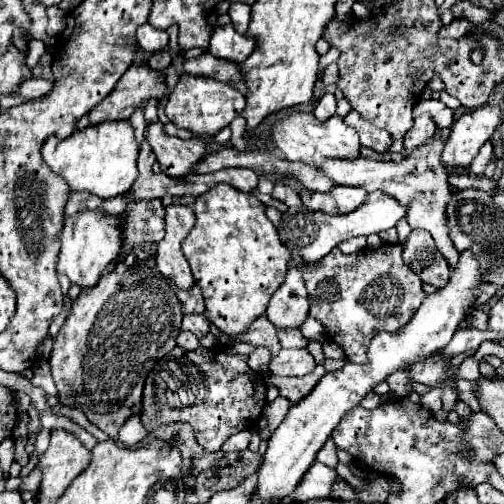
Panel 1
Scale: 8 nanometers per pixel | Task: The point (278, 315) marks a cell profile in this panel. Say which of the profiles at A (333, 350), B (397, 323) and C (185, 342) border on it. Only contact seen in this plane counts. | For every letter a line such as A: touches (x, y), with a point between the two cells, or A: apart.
A: apart
B: touches (307, 292)
C: apart

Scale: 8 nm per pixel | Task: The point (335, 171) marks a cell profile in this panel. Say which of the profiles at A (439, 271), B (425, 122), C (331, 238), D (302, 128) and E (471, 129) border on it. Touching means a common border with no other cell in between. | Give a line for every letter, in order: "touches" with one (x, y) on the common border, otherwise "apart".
A: touches (435, 245)
B: touches (417, 147)
C: touches (394, 197)
D: touches (339, 158)
E: touches (441, 153)

